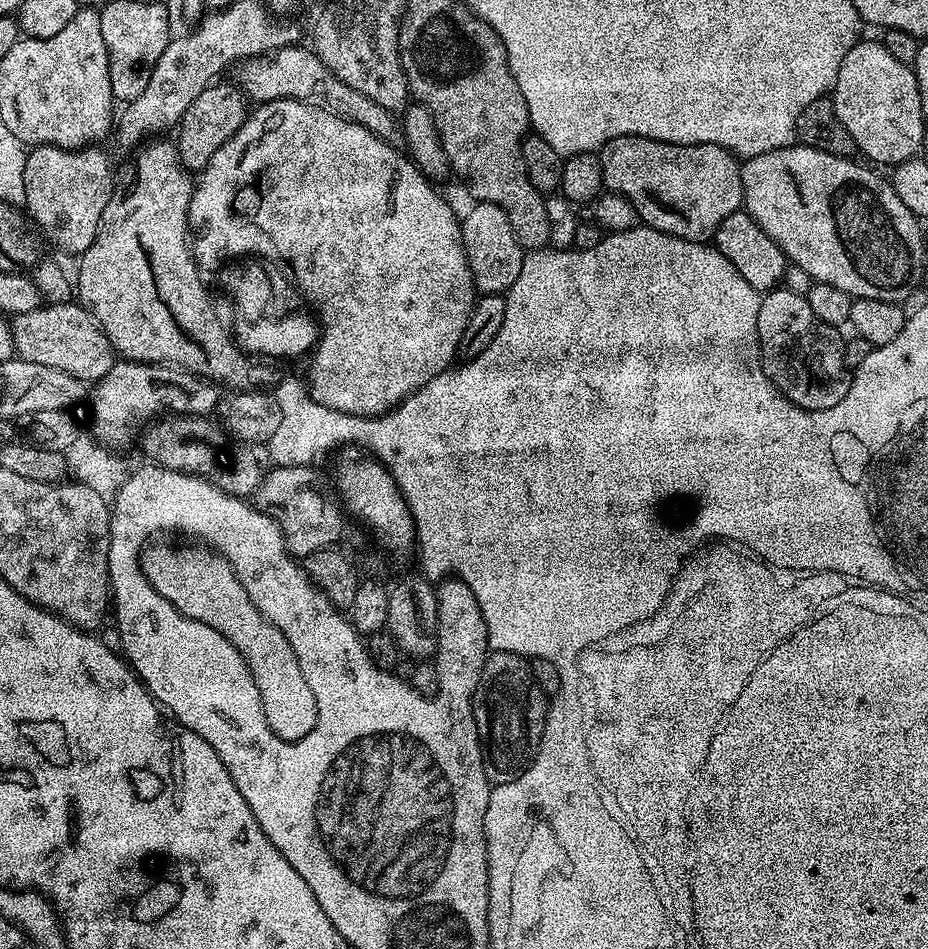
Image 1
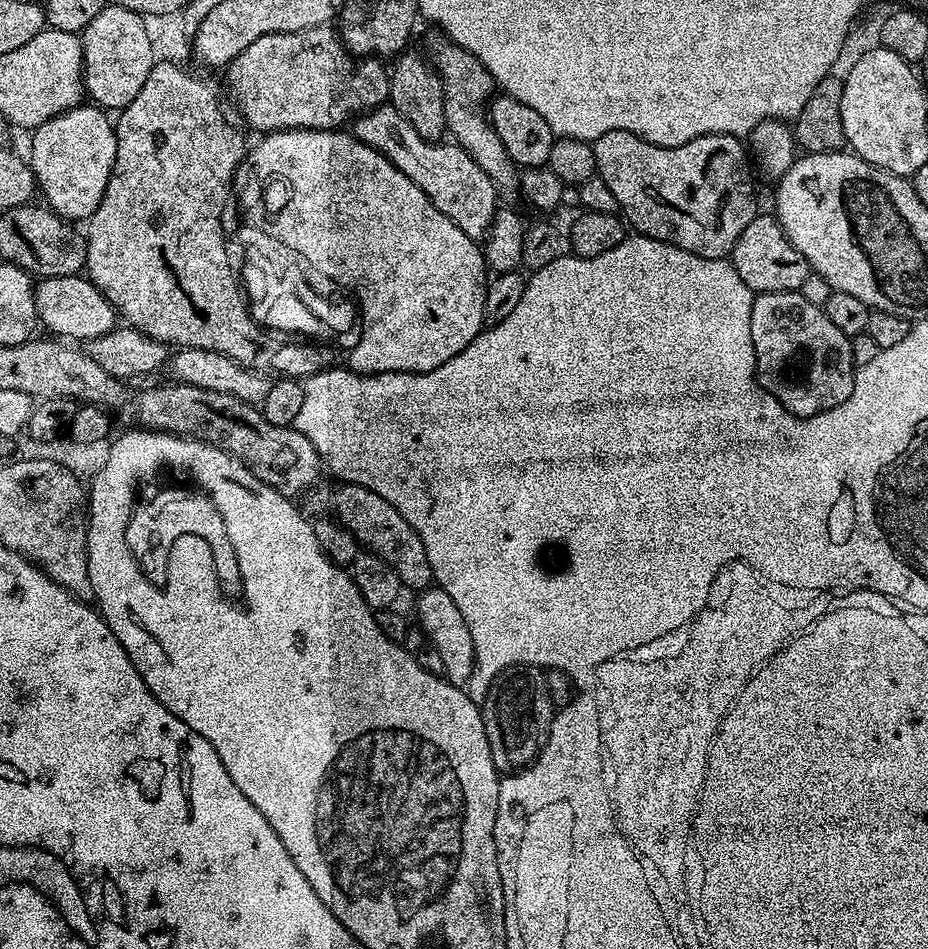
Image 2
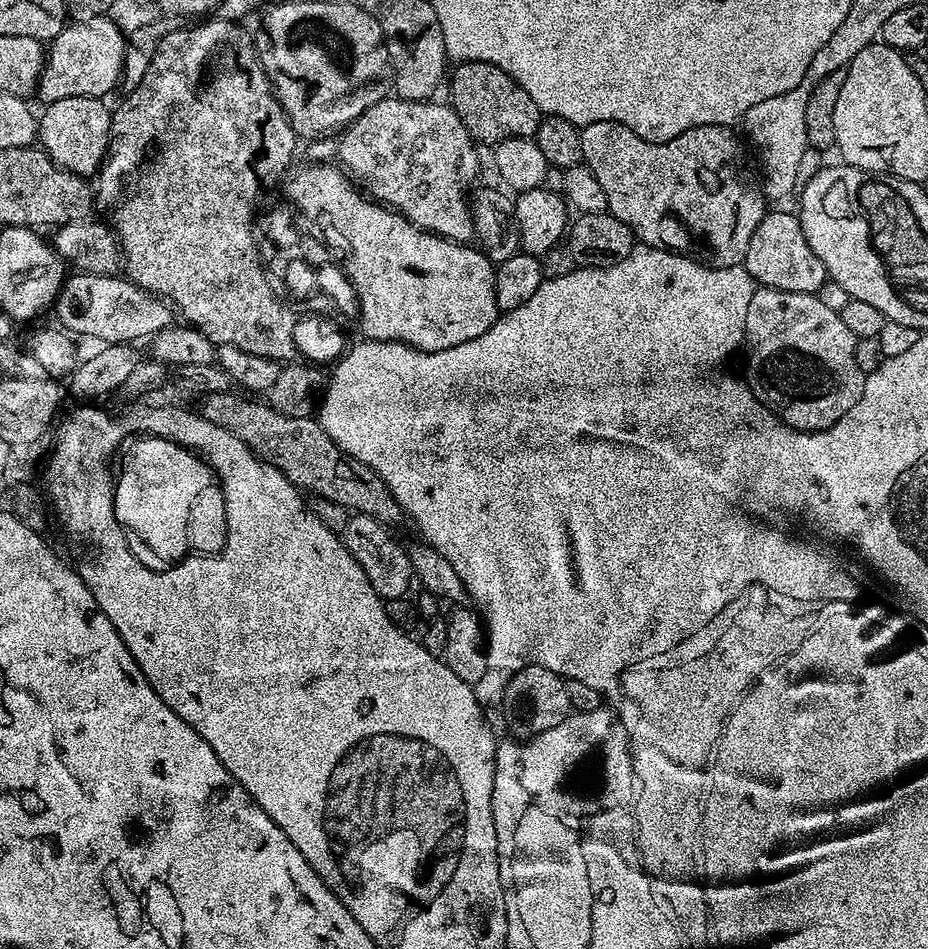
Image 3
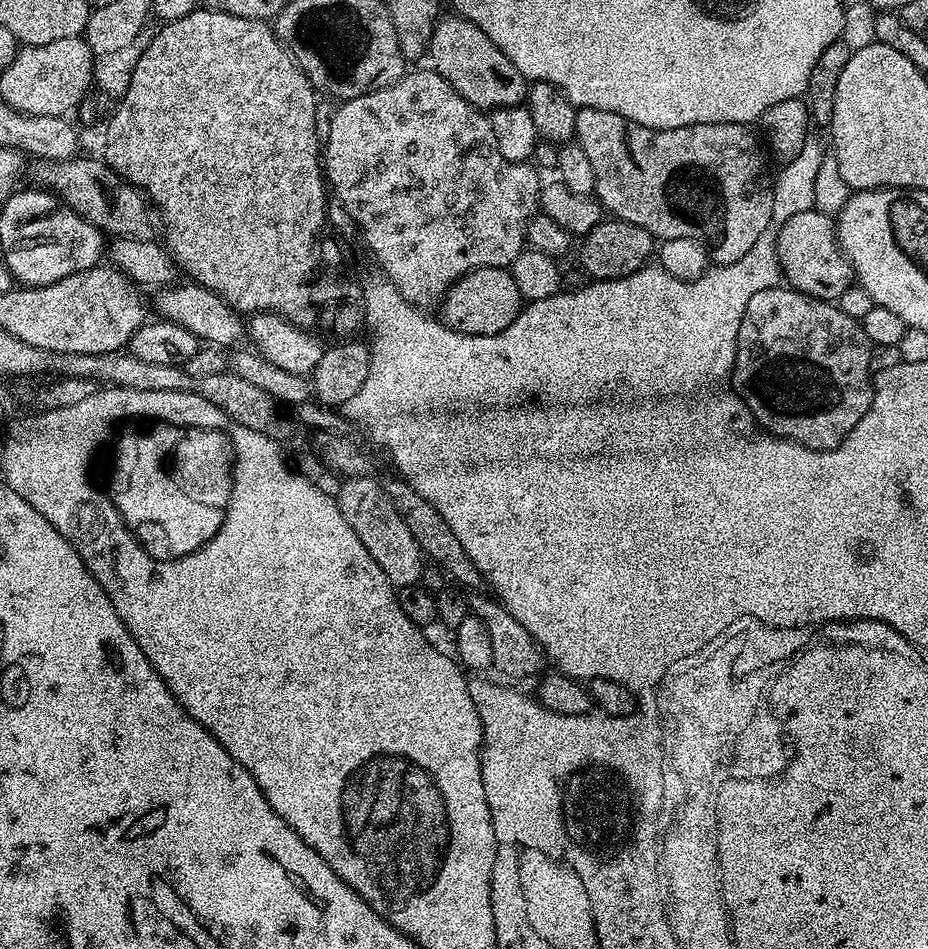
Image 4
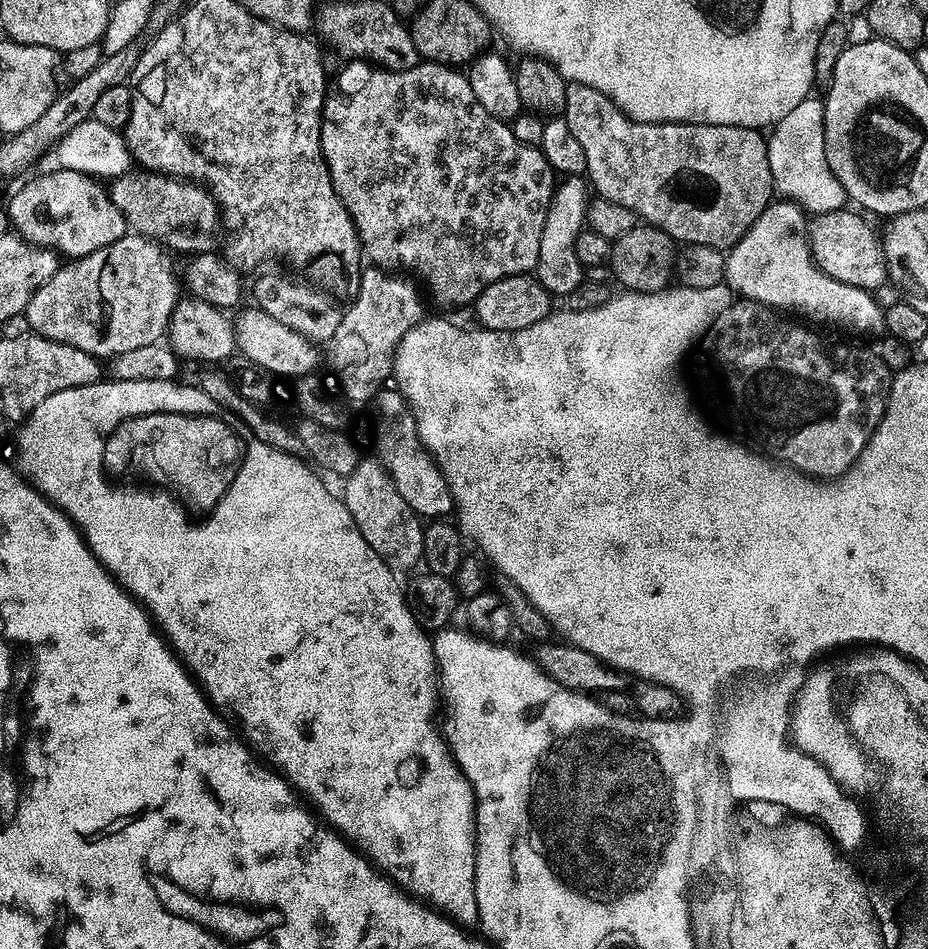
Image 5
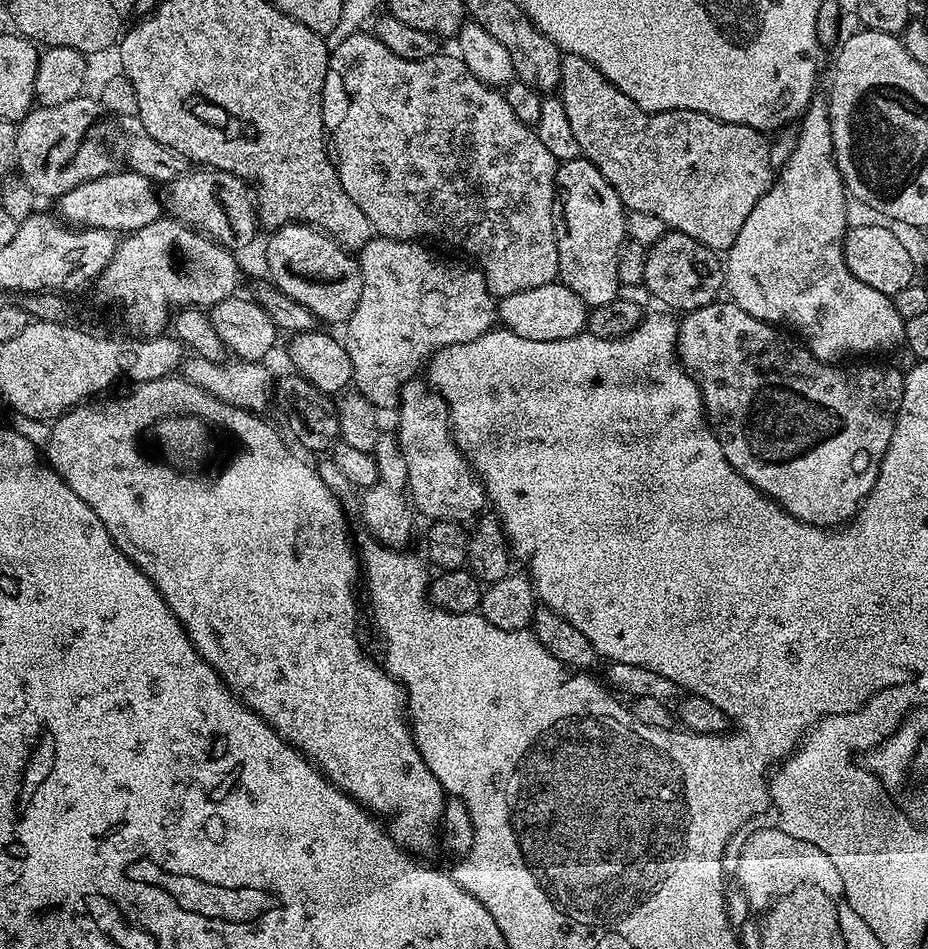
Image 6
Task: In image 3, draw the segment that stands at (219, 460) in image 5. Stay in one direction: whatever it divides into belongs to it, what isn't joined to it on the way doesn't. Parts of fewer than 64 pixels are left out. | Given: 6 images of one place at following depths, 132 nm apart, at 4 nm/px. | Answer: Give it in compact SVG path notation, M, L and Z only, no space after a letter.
M144 434L133 439L127 448L128 453L120 464L120 472L118 468L112 494L114 514L121 526L135 539L137 536L142 543L148 544L149 550L156 556L168 556L171 552L180 556L188 551L211 554L222 551L228 540L228 507L224 505L224 489L208 462L201 460L195 451L166 436Z

